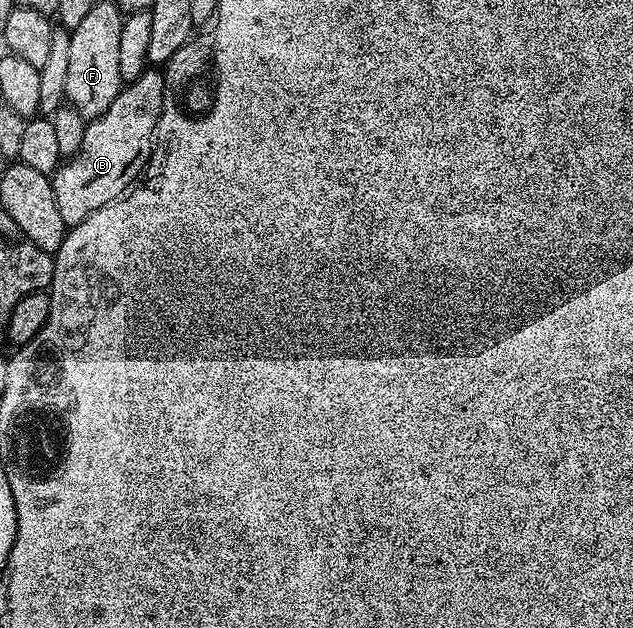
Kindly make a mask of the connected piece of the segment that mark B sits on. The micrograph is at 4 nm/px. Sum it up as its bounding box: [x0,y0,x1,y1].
[55,62,169,218]

